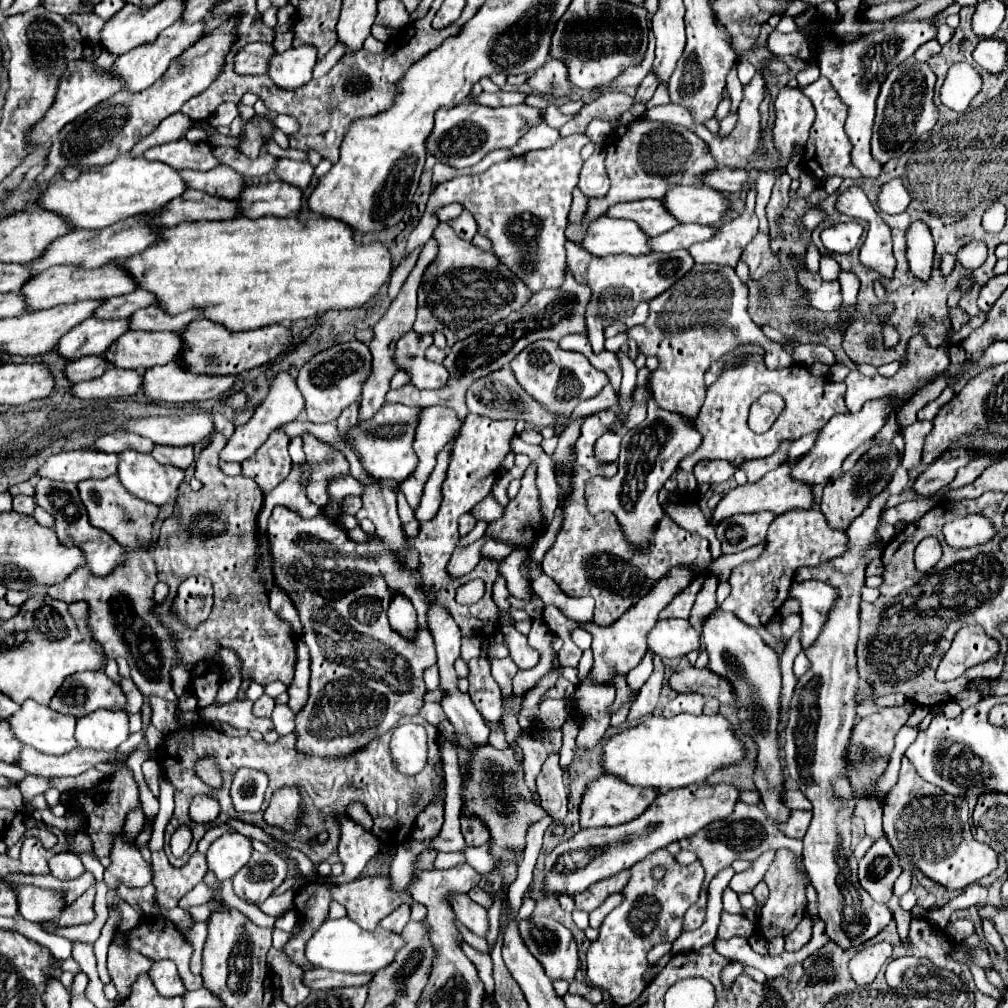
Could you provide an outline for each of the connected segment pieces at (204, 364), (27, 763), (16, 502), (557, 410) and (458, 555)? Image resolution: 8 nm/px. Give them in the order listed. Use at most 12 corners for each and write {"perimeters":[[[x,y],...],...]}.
{"perimeters":[[[199,318],[179,330],[195,374],[241,374],[275,360],[283,324],[229,332]],[[23,746],[15,766],[33,776],[77,776],[117,752],[75,748],[63,756]],[[15,496],[13,510],[33,514],[35,500],[29,496]],[[551,340],[523,348],[511,368],[557,416],[609,382],[583,354]],[[481,538],[465,550],[455,550],[447,574],[469,574],[481,560]]]}

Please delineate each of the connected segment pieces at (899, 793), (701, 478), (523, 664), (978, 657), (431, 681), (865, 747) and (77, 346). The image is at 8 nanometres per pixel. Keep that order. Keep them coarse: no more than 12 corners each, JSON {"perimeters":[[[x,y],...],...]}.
{"perimeters":[[[903,758],[883,800],[899,860],[949,890],[997,868],[965,798]],[[701,460],[693,468],[699,486],[721,484],[737,468],[727,460]],[[499,620],[509,658],[519,670],[537,666],[539,652],[509,620]],[[981,626],[961,628],[937,670],[950,681],[989,660],[999,644]],[[436,664],[424,671],[423,679],[428,690],[439,686]],[[906,702],[855,724],[849,756],[857,798],[873,794],[909,718]],[[87,318],[59,338],[55,354],[75,360],[105,352],[127,320]]]}

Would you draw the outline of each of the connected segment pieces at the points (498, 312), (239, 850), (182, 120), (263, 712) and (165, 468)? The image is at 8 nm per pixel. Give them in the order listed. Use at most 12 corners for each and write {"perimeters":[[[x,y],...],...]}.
{"perimeters":[[[439,222],[417,334],[453,346],[519,310],[527,286]],[[223,834],[207,850],[217,880],[233,878],[251,858],[243,834]],[[183,112],[165,118],[153,134],[131,150],[147,148],[179,140],[193,122]],[[263,694],[255,706],[253,716],[271,718],[275,700]],[[135,450],[119,454],[117,476],[155,506],[177,498],[185,472]]]}

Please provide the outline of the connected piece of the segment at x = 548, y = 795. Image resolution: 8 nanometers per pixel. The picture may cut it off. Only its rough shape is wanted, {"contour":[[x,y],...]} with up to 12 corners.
{"contour":[[549,754],[539,776],[541,808],[557,822],[567,814],[559,754]]}

